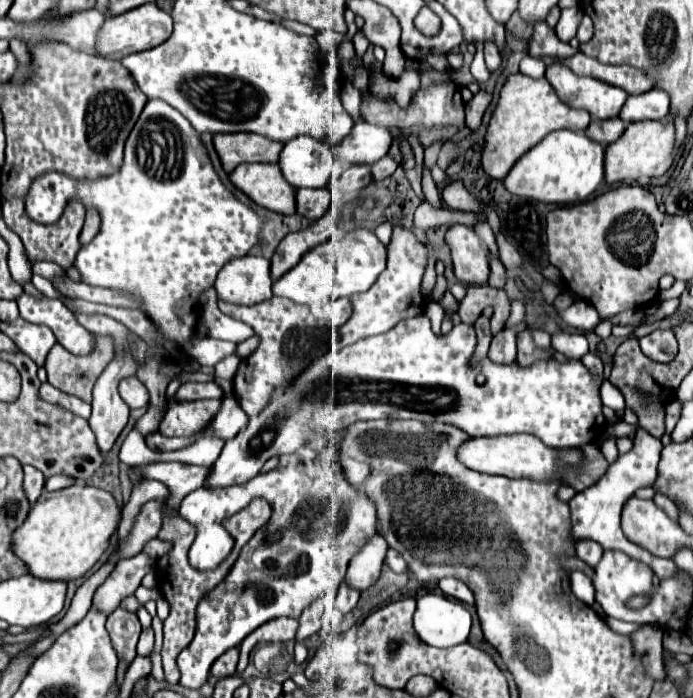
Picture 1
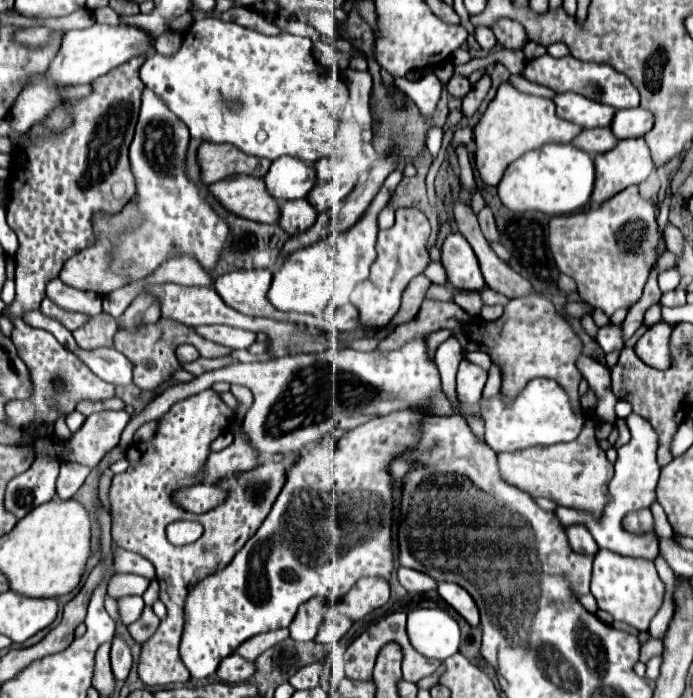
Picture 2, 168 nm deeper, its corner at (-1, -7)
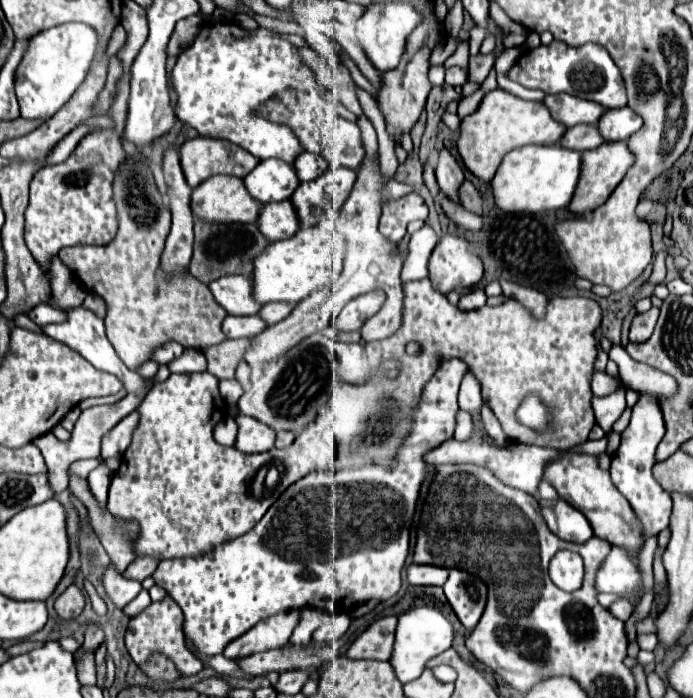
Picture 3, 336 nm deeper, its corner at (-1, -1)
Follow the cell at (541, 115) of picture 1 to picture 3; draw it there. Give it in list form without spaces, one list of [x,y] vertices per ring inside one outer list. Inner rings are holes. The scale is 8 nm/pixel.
[[[496,88],[482,98],[474,114],[462,120],[458,152],[474,176],[490,182],[506,152],[526,144],[556,144],[564,132],[566,126],[554,120],[542,102],[528,102],[502,88]]]

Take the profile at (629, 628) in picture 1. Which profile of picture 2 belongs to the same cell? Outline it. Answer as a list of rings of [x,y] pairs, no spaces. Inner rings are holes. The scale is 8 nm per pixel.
[[[650,638],[642,648],[640,648],[640,660],[648,662],[652,656],[660,656],[662,654],[662,642],[656,638]]]

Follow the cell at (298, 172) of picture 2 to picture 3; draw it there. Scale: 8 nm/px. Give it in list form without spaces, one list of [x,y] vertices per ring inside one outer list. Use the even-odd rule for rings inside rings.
[[[268,158],[260,162],[244,178],[244,184],[256,200],[262,200],[262,204],[268,204],[268,202],[288,200],[298,188],[300,180],[292,164],[280,158]]]

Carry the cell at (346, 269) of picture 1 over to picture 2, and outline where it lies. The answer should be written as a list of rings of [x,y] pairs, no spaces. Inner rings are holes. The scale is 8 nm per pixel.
[[[394,170],[380,194],[372,200],[364,216],[346,232],[342,234],[330,234],[328,238],[314,242],[306,248],[294,250],[288,258],[284,258],[282,266],[272,274],[272,286],[268,290],[268,300],[278,308],[286,312],[306,312],[306,314],[322,314],[330,300],[346,302],[350,292],[356,284],[368,278],[370,266],[376,260],[376,234],[378,234],[378,212],[386,206],[390,192],[398,186],[402,180],[402,172]]]

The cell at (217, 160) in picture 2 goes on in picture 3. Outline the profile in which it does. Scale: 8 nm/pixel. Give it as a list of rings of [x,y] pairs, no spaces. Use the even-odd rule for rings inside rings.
[[[196,136],[192,140],[186,140],[180,148],[180,164],[186,176],[188,186],[196,188],[198,184],[202,184],[206,178],[214,176],[214,174],[232,174],[238,178],[248,176],[256,166],[258,166],[258,158],[252,156],[250,152],[244,152],[240,146],[228,142],[228,140],[212,140],[206,136]]]

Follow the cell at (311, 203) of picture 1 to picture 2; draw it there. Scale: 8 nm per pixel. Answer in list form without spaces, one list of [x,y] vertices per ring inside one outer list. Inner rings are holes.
[[[292,200],[280,204],[280,218],[278,226],[290,236],[296,236],[308,230],[316,222],[316,210],[306,200]]]

